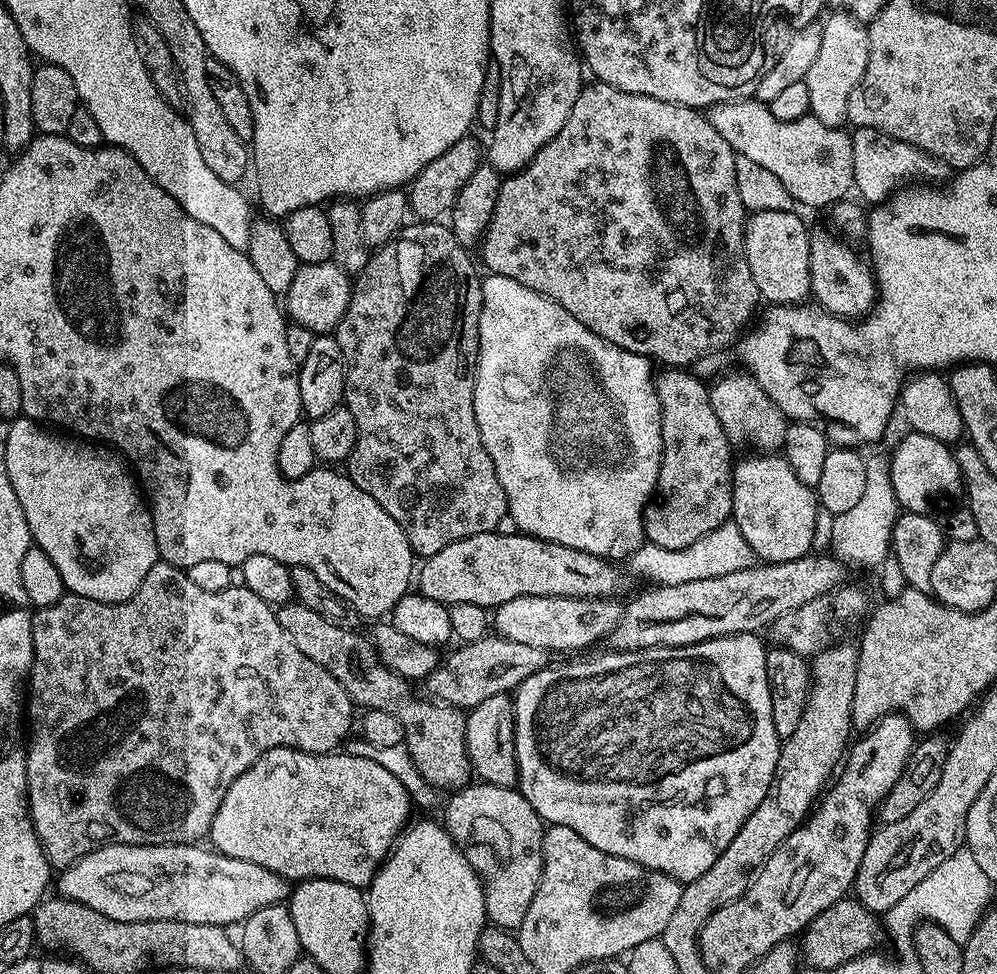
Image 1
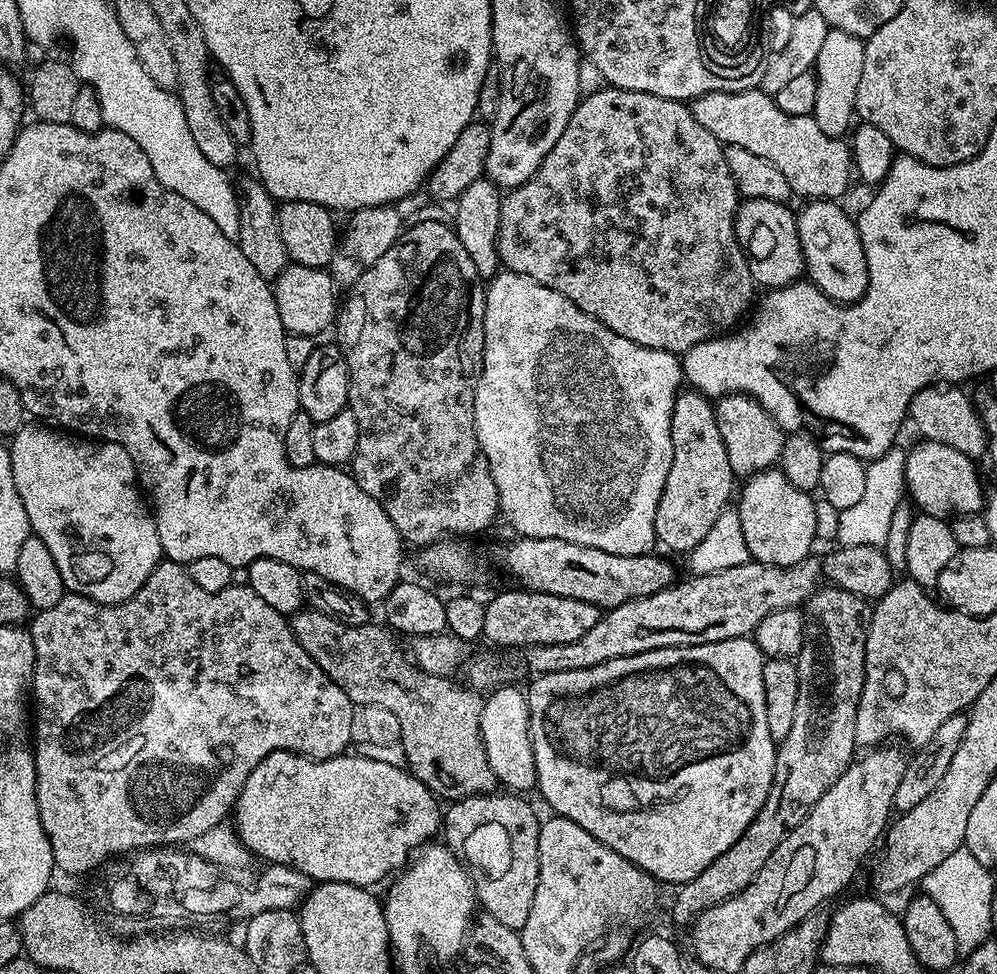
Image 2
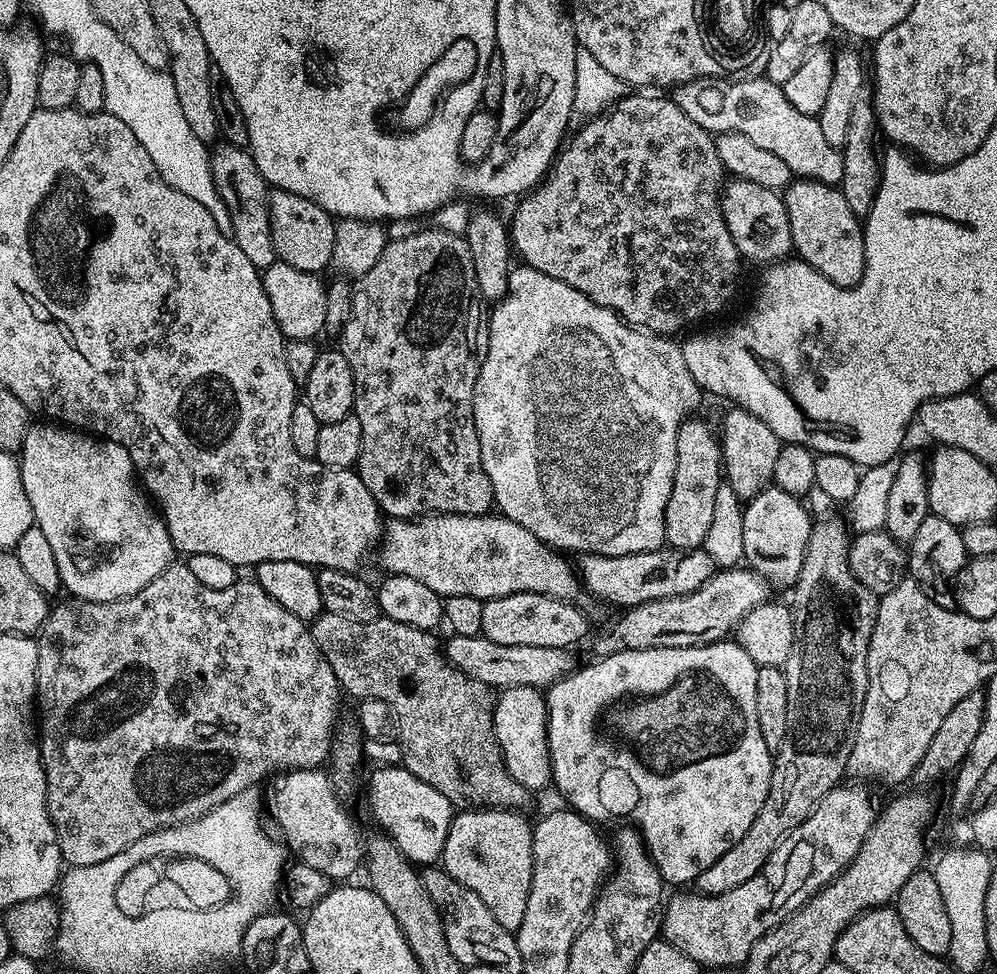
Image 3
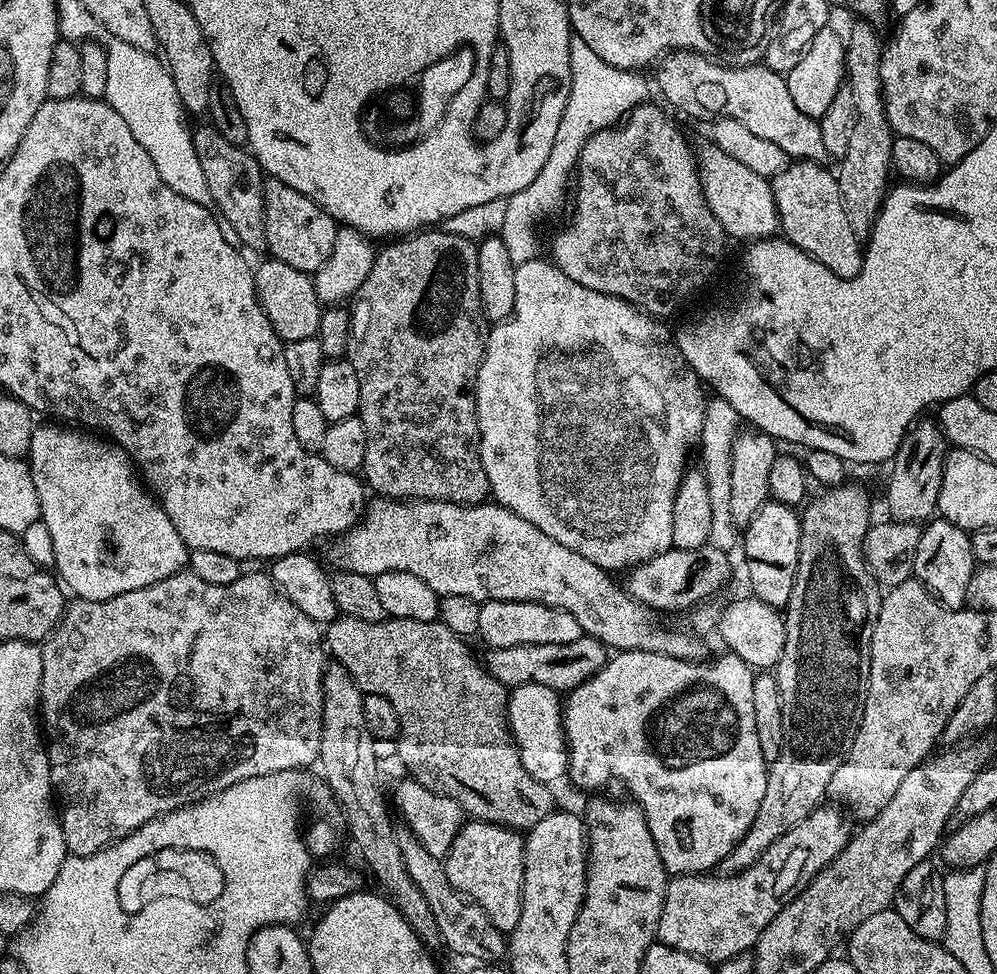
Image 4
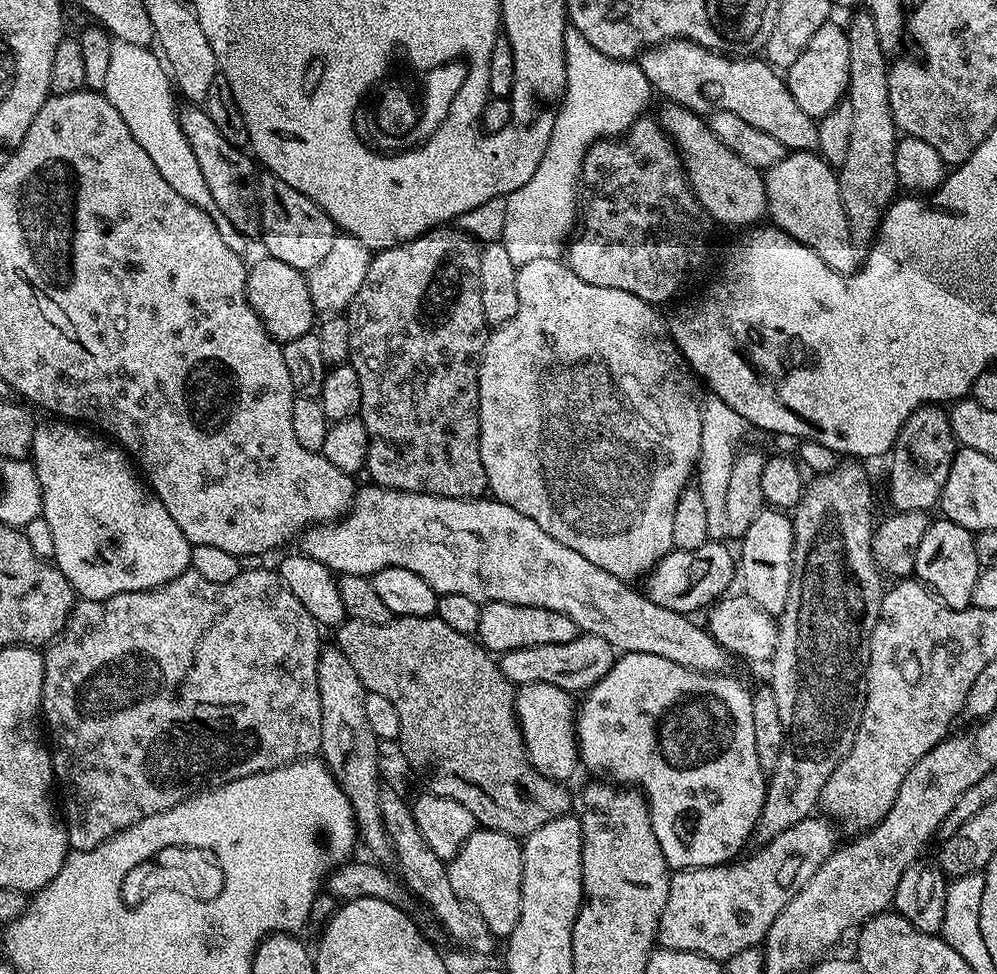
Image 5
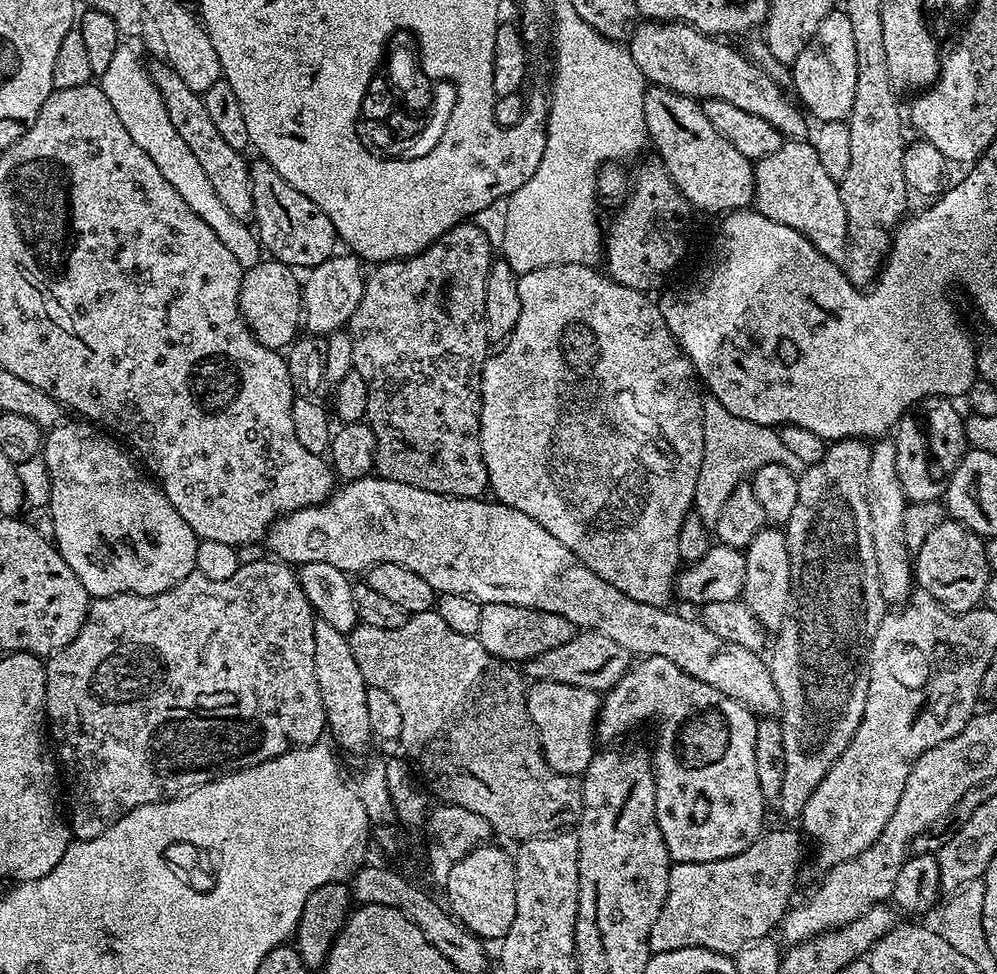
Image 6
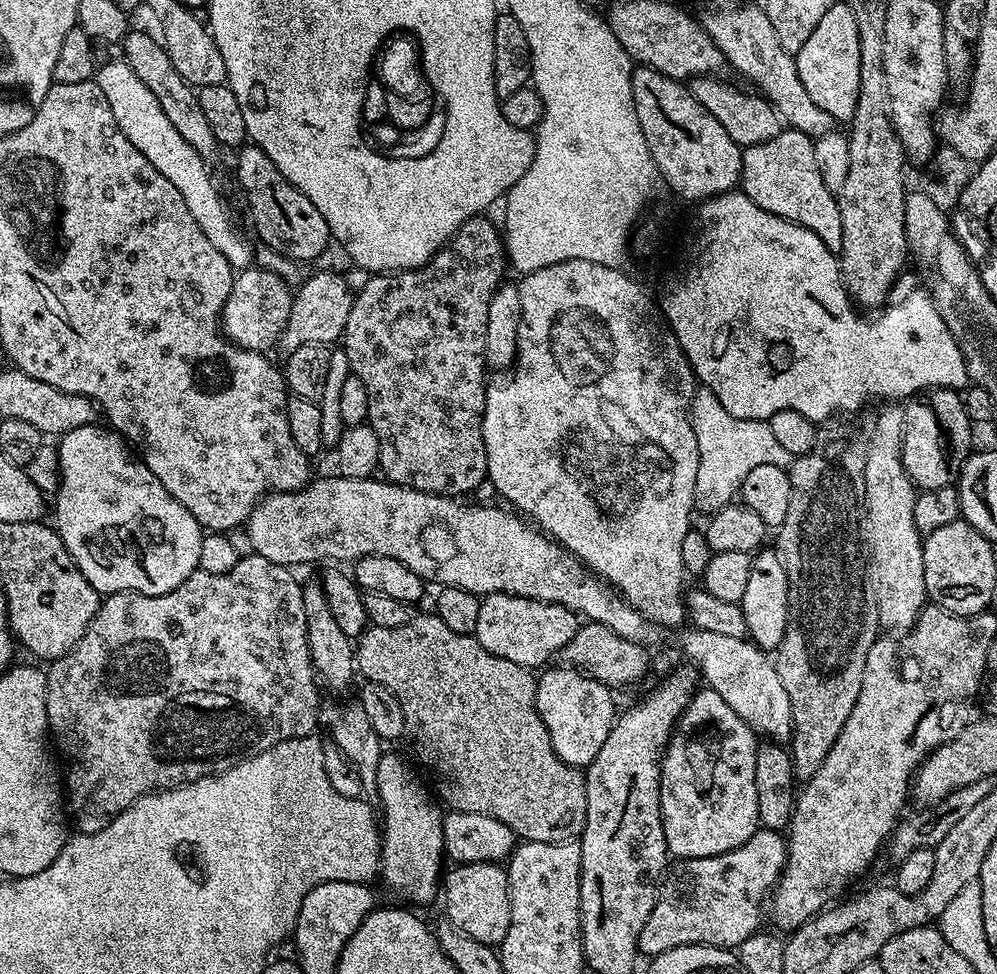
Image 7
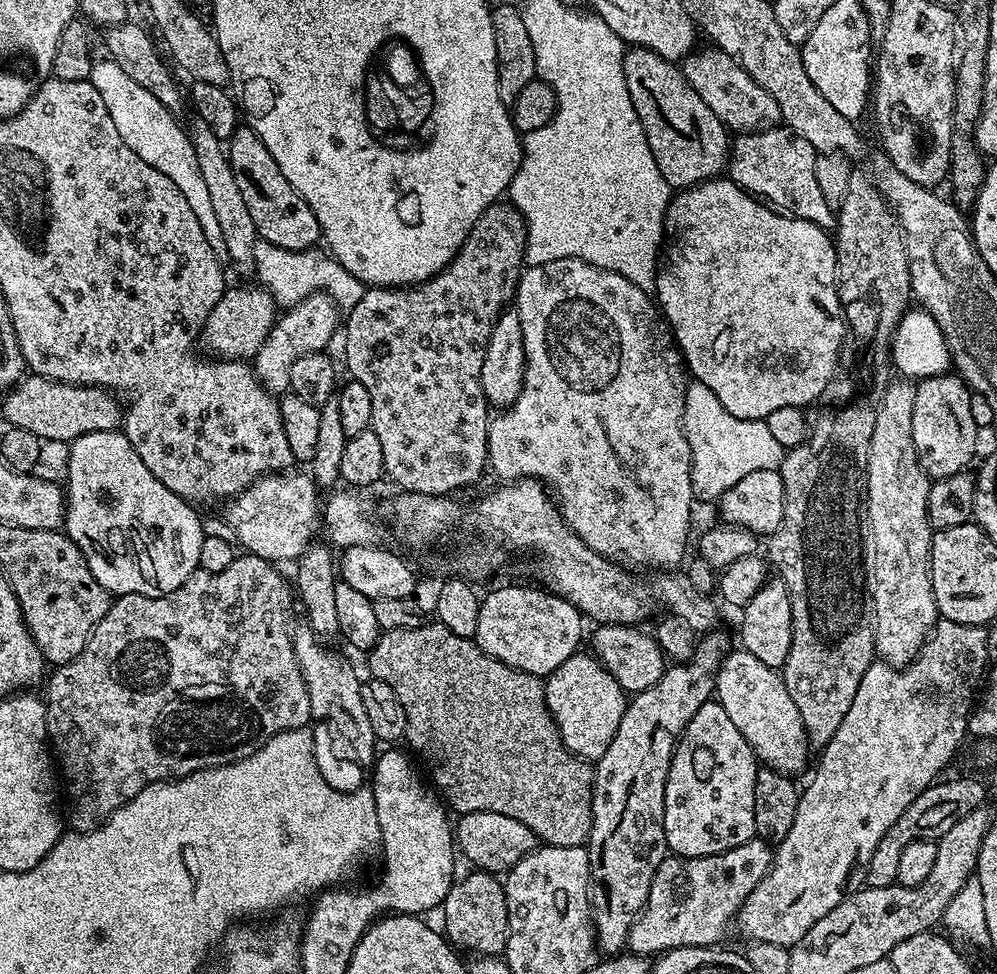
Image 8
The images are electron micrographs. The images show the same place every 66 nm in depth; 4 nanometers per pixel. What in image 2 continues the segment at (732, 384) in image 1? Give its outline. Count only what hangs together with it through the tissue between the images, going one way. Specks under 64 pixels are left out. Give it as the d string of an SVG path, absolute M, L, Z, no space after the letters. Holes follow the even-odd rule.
M733 392L719 397L714 407L718 430L722 430L722 438L726 442L726 458L730 458L733 477L747 478L779 465L786 433L754 397L743 392Z

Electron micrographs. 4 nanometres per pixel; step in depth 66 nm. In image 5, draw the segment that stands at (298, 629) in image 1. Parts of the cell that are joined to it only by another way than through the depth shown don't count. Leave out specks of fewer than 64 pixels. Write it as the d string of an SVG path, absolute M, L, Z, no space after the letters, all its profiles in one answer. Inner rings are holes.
M434 614L431 616L401 616L389 620L387 624L371 624L348 618L339 628L335 629L334 636L336 636L335 643L346 654L346 658L350 658L350 666L354 666L358 678L362 678L364 691L382 694L382 698L390 698L390 702L394 702L395 708L398 709L398 722L400 723L400 754L408 760L411 771L416 776L420 775L428 783L427 791L431 795L450 798L461 806L466 806L466 810L474 814L477 825L481 829L501 832L517 838L526 837L534 830L546 826L546 822L557 820L559 816L567 816L573 811L572 796L564 789L567 787L550 776L544 776L532 764L532 759L528 756L528 747L524 744L524 735L520 732L520 721L516 716L517 685L508 680L506 674L500 669L497 657L483 644L466 634L458 634L458 630L446 626L446 622L442 622Z

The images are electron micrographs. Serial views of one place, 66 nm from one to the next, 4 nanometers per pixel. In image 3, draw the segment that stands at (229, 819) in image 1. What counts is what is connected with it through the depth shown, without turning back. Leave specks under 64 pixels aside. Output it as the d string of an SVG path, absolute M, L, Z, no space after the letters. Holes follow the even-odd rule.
M380 766L368 780L368 804L372 807L372 816L380 823L381 833L393 840L401 854L416 866L432 866L444 855L446 834L450 834L450 822L454 815L454 806L446 794L426 786L409 768L403 766ZM293 768L273 775L267 784L268 793L262 796L267 815L269 812L276 819L291 855L293 852L299 863L326 874L333 882L347 881L344 879L359 864L361 867L362 840L360 844L360 832L351 814L340 805L341 797L332 787L329 773L320 768Z

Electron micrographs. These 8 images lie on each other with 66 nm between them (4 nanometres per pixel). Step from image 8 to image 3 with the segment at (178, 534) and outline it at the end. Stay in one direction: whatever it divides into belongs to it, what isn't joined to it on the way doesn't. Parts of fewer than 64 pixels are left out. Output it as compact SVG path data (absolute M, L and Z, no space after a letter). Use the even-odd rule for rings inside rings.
M36 422L28 429L26 442L20 447L18 459L22 474L22 486L26 489L26 498L30 498L35 527L38 532L40 528L41 534L44 535L44 540L48 543L49 550L52 551L52 560L56 563L56 572L60 575L61 582L72 591L69 593L75 599L110 602L111 600L121 600L123 596L138 594L138 590L142 590L142 586L154 582L154 578L158 578L158 574L162 574L162 570L166 570L169 564L173 563L172 539L168 533L168 527L164 525L163 515L153 507L149 497L142 491L141 485L134 475L130 454L122 445L116 444L112 440L97 438L92 434L85 434L80 430L73 430L68 426L61 426L56 422Z

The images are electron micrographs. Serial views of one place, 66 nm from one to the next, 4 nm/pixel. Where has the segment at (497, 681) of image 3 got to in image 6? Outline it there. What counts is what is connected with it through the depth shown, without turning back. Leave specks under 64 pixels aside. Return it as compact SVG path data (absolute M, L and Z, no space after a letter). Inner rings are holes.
M580 630L573 634L570 642L554 650L546 650L546 654L540 654L533 660L527 661L522 671L525 677L533 681L561 680L579 688L592 688L598 693L603 693L613 688L629 672L633 660L633 653L628 652L618 642L614 642L614 638L606 638L606 634L601 632Z

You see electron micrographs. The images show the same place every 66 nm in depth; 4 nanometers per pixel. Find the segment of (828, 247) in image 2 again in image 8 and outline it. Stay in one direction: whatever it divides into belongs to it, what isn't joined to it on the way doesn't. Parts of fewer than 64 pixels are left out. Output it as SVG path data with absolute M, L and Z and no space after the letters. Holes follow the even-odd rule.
M768 126L752 133L753 136L738 137L736 145L731 145L731 180L745 192L785 213L814 222L825 230L835 229L837 213L826 206L826 200L822 198L818 177L814 174L818 153L810 146L810 142L787 126Z

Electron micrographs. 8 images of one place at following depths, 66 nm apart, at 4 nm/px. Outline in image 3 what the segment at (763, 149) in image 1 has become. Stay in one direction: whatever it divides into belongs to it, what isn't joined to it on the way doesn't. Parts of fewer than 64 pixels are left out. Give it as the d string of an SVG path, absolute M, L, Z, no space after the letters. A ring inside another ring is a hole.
M693 78L675 89L674 99L677 106L707 132L746 134L746 138L750 138L757 146L782 158L782 162L790 166L793 177L839 185L844 169L844 153L826 142L819 119L794 110L781 85L766 78L744 79L748 78Z

